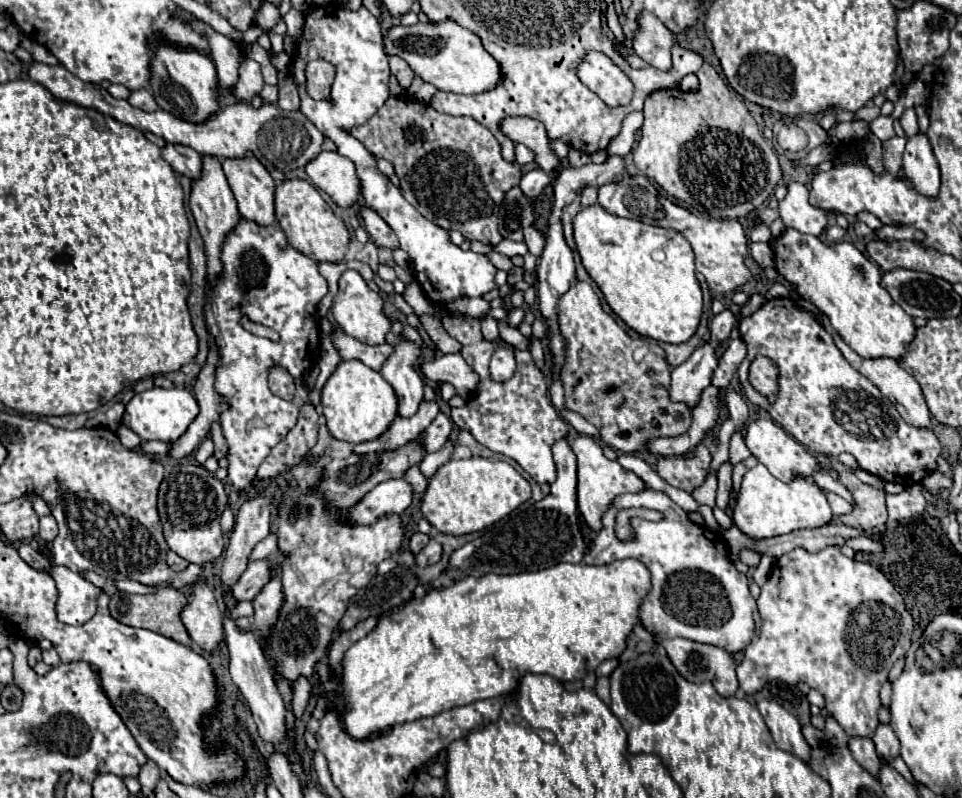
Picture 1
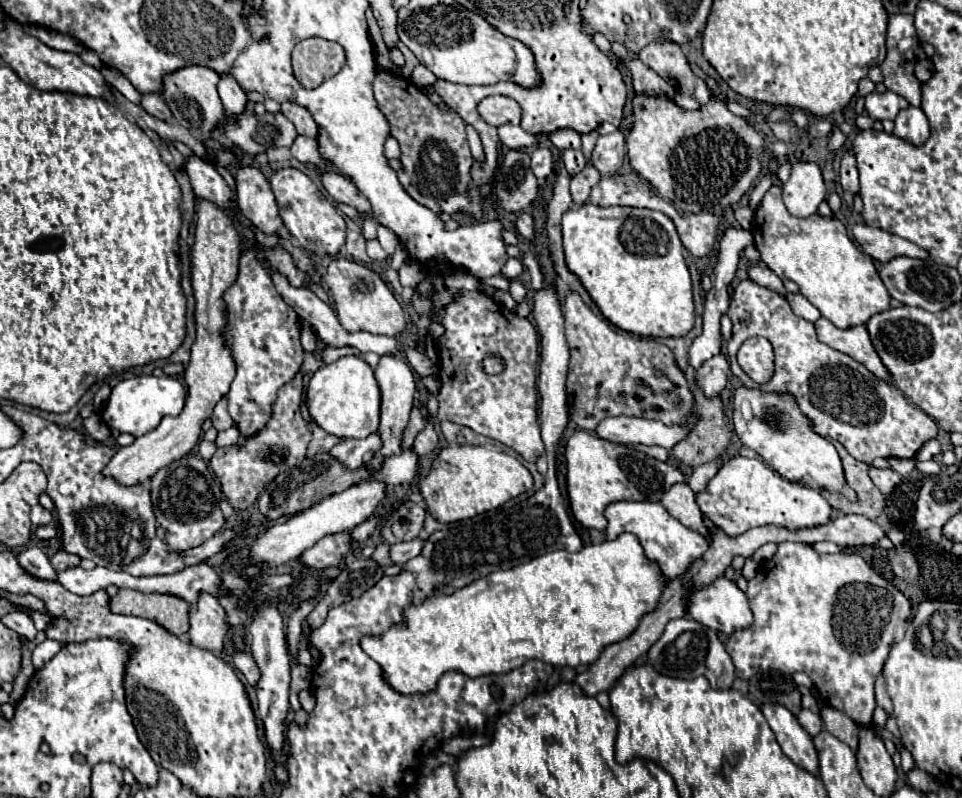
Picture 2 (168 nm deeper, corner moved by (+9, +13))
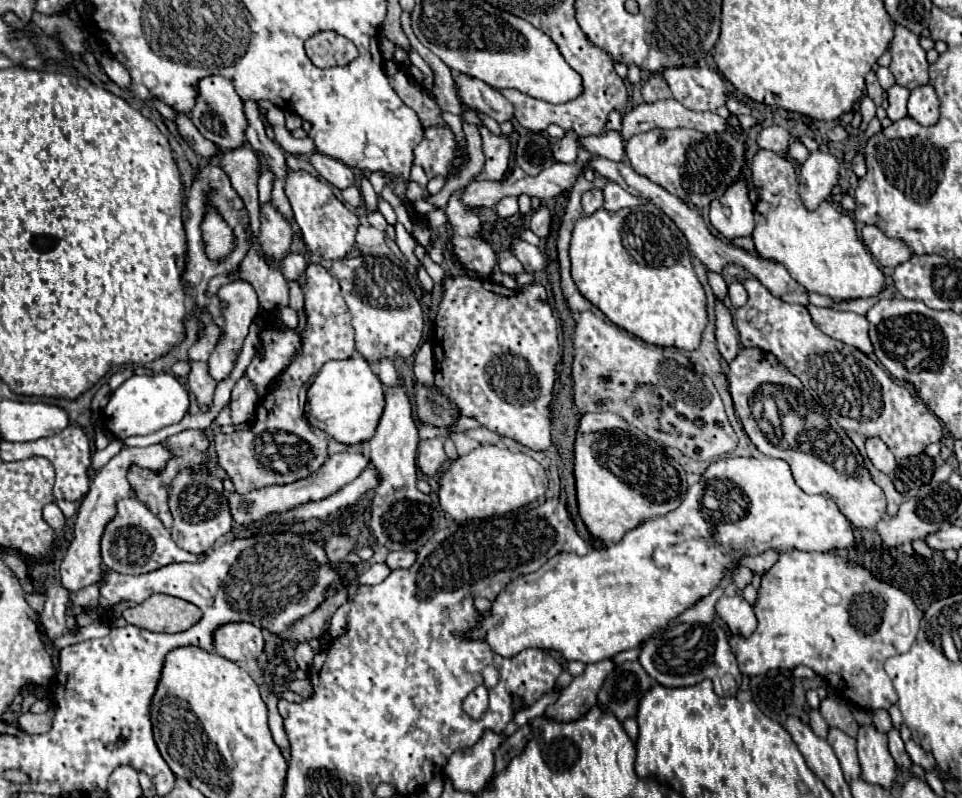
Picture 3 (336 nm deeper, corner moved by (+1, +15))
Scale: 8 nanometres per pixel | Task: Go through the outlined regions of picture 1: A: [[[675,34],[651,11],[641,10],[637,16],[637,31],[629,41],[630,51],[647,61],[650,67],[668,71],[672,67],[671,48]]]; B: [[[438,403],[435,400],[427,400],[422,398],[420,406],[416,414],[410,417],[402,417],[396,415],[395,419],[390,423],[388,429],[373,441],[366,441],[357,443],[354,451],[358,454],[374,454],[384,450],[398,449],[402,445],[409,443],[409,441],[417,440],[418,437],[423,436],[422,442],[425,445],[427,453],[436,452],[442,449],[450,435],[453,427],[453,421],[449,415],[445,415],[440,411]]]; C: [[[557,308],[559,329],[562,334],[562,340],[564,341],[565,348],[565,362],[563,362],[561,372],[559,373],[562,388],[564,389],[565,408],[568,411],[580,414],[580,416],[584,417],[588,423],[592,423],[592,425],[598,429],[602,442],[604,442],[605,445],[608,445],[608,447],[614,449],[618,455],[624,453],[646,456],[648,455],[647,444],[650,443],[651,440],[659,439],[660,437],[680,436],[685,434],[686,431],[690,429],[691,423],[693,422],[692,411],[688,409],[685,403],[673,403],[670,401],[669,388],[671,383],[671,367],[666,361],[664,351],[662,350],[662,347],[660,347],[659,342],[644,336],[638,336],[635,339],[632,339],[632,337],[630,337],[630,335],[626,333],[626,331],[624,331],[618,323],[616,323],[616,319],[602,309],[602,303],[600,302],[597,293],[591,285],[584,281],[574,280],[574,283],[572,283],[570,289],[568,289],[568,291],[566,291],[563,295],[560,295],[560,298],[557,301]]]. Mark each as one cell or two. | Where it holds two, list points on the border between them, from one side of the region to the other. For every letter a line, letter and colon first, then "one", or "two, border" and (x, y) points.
A: one
B: two, border (440, 412), (429, 423), (423, 436)
C: one

